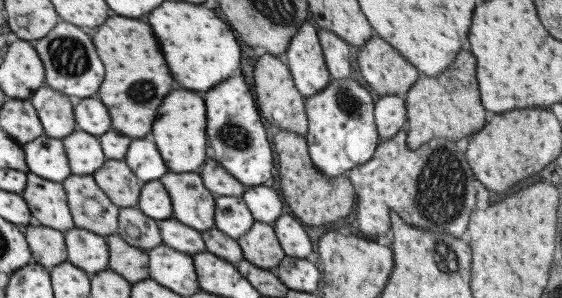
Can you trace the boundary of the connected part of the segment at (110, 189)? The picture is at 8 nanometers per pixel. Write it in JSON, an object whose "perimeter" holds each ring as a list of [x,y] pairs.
{"perimeter":[[[104,159],[91,177],[115,206],[136,206],[143,182],[137,180],[125,161]]]}

